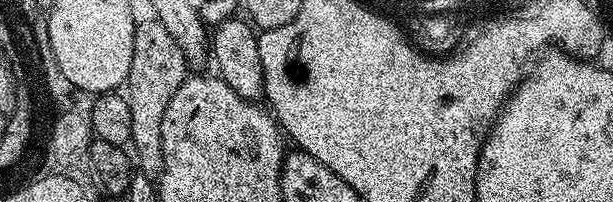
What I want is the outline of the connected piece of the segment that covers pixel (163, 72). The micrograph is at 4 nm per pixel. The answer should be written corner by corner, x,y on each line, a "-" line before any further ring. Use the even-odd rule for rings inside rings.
155,19
141,20
134,31
134,59
130,59
130,71
126,82
126,96
130,103
130,142
134,165
145,177
159,178
164,169
162,163
162,115
174,99
174,91
190,75
190,62
182,55
182,47
174,43
174,35

